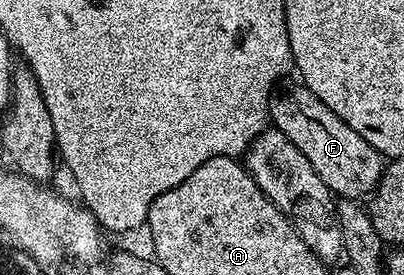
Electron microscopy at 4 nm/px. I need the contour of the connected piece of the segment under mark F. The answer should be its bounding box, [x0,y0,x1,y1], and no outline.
[269,85,386,200]

